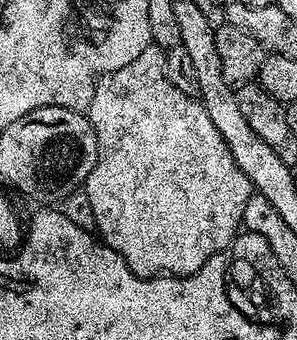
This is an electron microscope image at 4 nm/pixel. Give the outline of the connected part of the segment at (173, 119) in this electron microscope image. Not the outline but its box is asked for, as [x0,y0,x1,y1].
[83,45,255,280]

